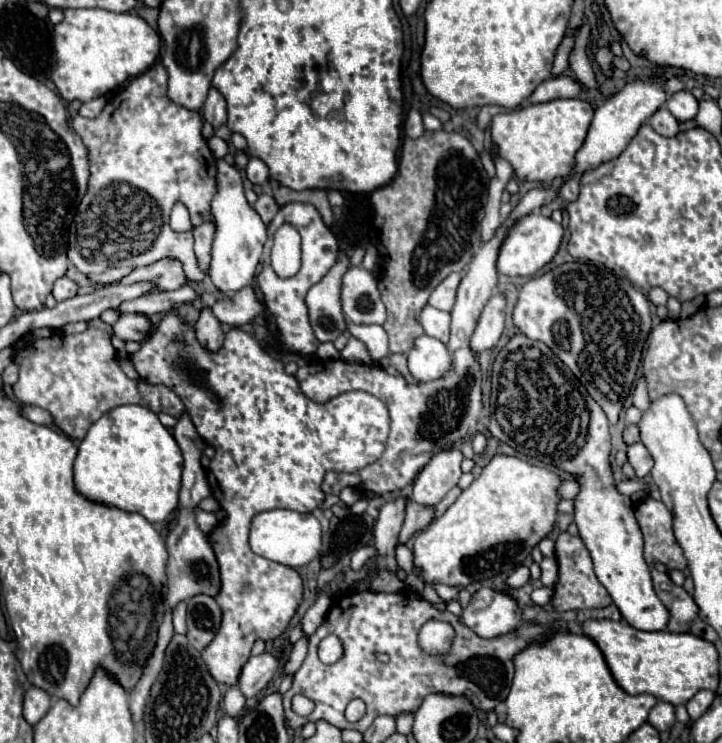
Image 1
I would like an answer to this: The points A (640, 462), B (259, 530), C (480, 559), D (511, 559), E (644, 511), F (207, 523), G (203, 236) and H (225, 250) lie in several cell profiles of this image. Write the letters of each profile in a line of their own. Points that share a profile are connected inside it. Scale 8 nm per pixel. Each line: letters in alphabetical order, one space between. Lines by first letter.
A
B
C D
E
F
G
H

